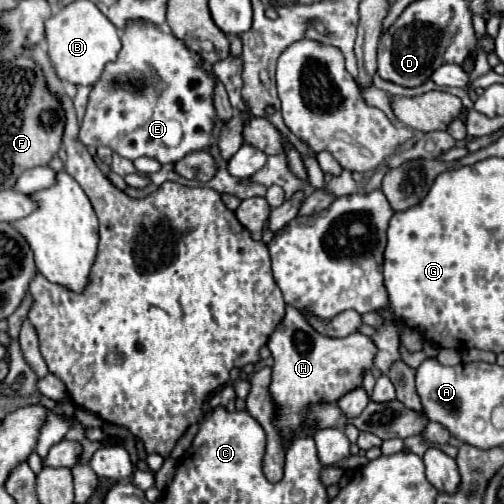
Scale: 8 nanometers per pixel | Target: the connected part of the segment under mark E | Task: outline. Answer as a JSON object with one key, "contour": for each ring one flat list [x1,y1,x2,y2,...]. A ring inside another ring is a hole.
{"contour":[[131,22,121,34,123,48,119,58,111,62,101,80,89,94,83,126,77,140,85,146,109,146,123,158,135,160,139,156,157,158,161,164,173,164,193,150,205,150,209,146,215,108,213,108,213,76,209,66,199,66,199,56,193,54,179,38,161,32,145,22],[133,80,141,80,143,88,133,88]]}

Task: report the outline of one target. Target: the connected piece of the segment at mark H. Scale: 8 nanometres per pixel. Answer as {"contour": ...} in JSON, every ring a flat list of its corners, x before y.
{"contour":[[285,306,281,326,269,336,267,346,275,358,269,392,277,404,277,426,285,440,285,448,299,436,307,404,319,400,339,400,347,390,361,386,361,376,365,370,373,368,375,356,375,344,369,336,353,332,345,338,327,338,311,330,303,314,293,306]]}

